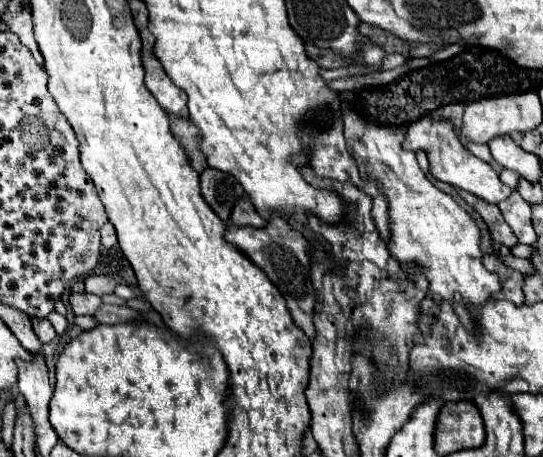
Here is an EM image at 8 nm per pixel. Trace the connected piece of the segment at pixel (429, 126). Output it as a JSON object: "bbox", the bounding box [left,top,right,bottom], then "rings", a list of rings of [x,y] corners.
{"bbox":[403,117,511,205],"rings":[[[423,117],[423,119],[415,121],[415,123],[411,123],[403,147],[411,149],[411,151],[425,149],[427,157],[429,157],[429,167],[431,167],[431,173],[433,173],[435,179],[445,181],[445,183],[449,183],[453,187],[465,189],[465,191],[477,195],[479,199],[483,199],[483,201],[487,201],[491,205],[499,205],[501,201],[505,201],[511,195],[511,189],[501,183],[501,179],[493,171],[493,167],[489,163],[481,161],[479,157],[475,157],[471,151],[467,151],[461,145],[461,141],[457,139],[457,135],[453,131],[453,125],[449,121],[439,121],[437,123],[437,121],[429,119],[429,117]]]}

